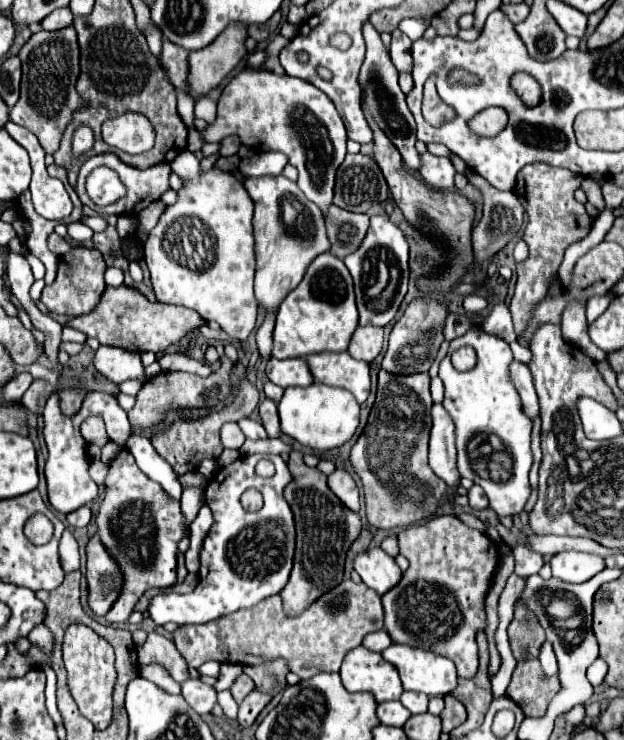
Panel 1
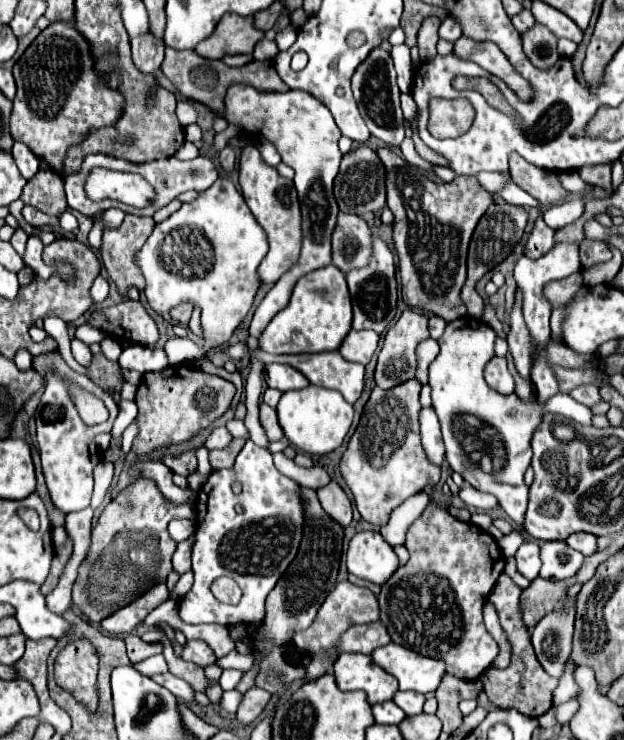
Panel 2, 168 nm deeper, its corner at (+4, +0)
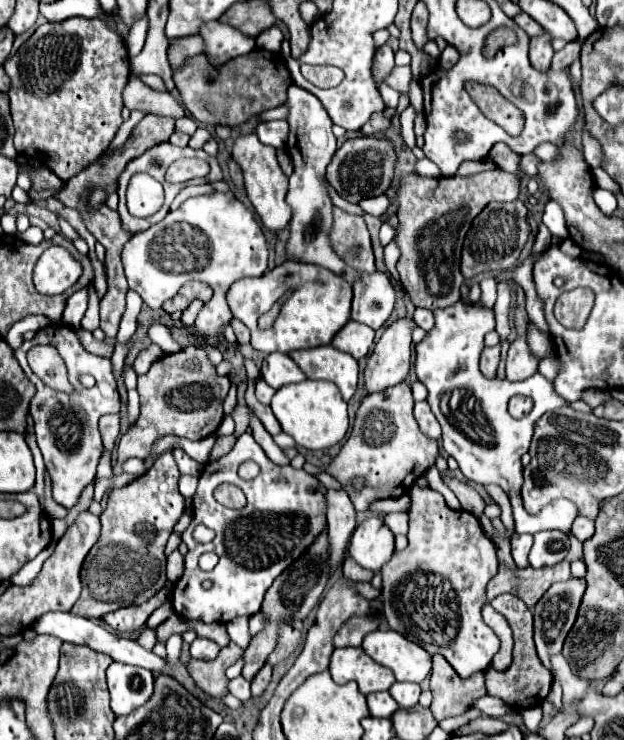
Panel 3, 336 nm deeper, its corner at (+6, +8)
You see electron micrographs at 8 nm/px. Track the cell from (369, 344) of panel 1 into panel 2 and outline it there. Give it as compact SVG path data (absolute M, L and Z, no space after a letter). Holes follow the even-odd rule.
M351 329L349 335L345 337L345 341L341 343L339 353L347 361L367 365L373 357L375 349L377 349L377 343L379 343L379 335L375 331L355 331L355 329Z

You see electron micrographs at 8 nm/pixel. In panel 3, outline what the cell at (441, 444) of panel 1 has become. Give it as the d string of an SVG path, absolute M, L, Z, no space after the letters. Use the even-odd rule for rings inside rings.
M427 401L415 403L415 419L417 419L417 423L419 423L419 429L421 429L427 437L431 437L431 439L435 439L435 441L441 437L441 425L439 425L439 421L433 417Z

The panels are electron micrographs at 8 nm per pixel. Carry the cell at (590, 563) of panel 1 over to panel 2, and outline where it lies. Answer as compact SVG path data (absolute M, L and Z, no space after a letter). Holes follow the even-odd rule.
M547 541L541 545L541 573L543 579L567 579L583 565L583 555L571 549L565 541Z

